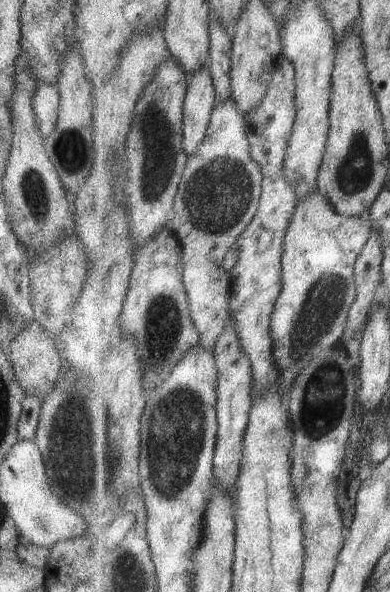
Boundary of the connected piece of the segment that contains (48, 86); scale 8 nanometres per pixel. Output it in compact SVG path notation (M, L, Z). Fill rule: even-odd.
M53 83L39 84L31 96L33 119L39 133L47 136L57 123L59 113L58 87Z

